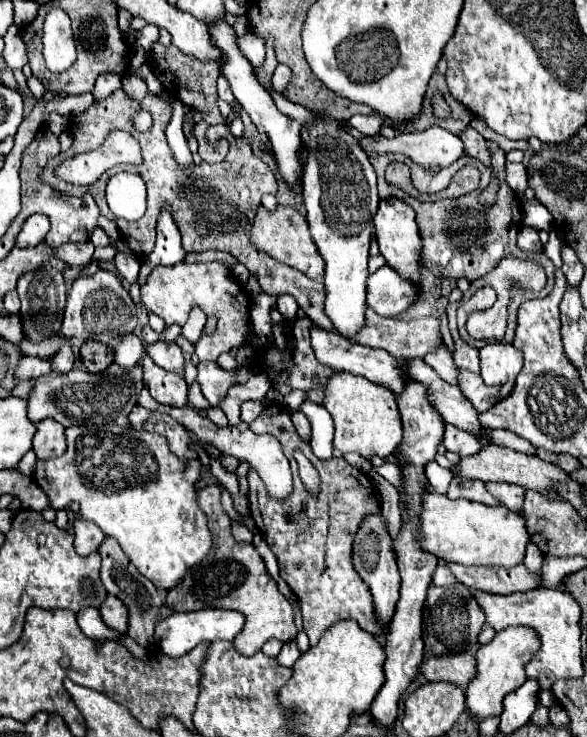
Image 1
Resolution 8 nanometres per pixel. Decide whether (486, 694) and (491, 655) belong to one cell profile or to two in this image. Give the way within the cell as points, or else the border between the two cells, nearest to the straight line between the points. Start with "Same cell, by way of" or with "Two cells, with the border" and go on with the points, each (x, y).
Same cell, by way of (482, 691), (498, 667)

